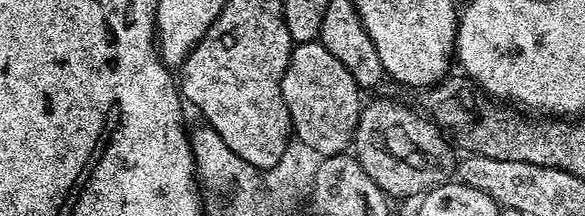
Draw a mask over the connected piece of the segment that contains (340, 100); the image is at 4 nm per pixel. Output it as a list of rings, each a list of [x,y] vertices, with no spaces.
[[[318,41],[297,43],[293,46],[286,73],[282,77],[282,97],[290,113],[295,138],[310,145],[322,156],[345,154],[351,148],[352,139],[355,137],[355,127],[358,125],[362,108],[360,95],[362,88],[356,84],[354,77],[350,77],[350,73],[346,73],[346,65],[342,65],[342,61],[338,61],[338,57],[330,53],[330,49],[326,49]]]

